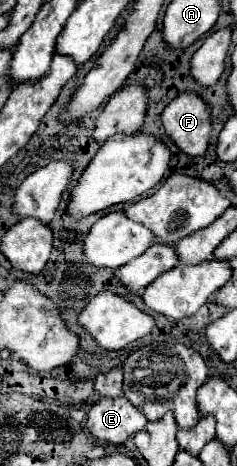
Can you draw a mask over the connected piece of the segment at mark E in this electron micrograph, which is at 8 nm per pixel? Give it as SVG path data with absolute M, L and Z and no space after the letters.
M124 396L100 398L88 412L86 428L98 442L124 444L128 436L146 428L146 418Z

